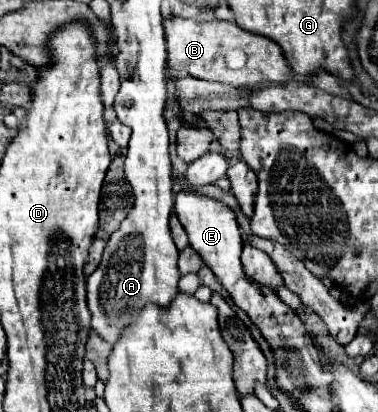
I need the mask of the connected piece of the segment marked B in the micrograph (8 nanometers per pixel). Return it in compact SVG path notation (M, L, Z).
M172 17L164 21L164 37L168 49L168 67L176 71L176 75L192 75L198 79L246 89L252 89L260 81L284 83L292 77L282 49L272 39L242 31L232 21L196 21Z

